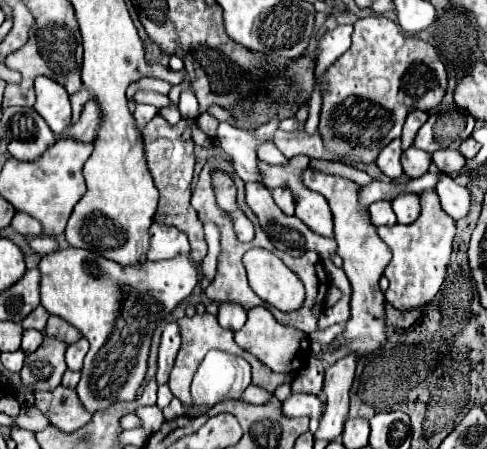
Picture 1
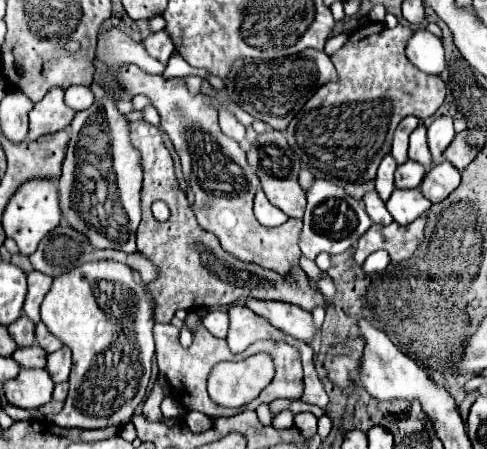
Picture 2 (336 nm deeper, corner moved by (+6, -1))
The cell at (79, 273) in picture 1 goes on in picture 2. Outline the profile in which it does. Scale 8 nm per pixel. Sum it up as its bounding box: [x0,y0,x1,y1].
[42,260,154,428]

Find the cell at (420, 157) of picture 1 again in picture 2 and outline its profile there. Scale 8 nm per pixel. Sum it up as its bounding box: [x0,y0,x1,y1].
[396,160,424,188]

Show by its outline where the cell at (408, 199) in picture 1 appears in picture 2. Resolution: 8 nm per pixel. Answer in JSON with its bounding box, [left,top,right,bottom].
[386,190,432,224]

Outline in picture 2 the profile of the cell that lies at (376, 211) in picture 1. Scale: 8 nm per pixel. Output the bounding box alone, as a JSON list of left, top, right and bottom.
[362,190,392,224]

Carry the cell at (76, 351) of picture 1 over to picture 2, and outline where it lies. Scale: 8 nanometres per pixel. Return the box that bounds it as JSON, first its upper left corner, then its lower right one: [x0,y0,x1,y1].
[46,346,72,384]

